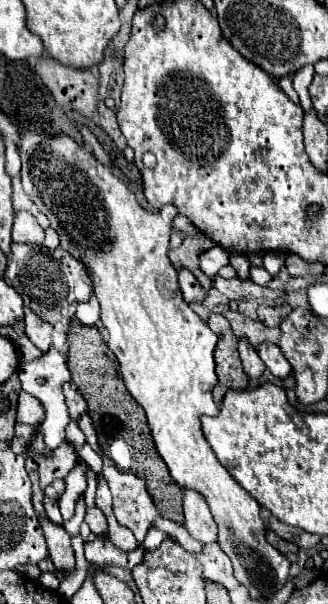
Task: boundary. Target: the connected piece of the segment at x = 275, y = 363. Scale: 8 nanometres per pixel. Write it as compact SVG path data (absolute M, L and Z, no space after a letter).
M261 344L257 348L259 358L265 362L265 366L269 368L269 372L277 378L287 378L291 374L291 364L287 362L287 358L283 356L281 348L275 344Z

